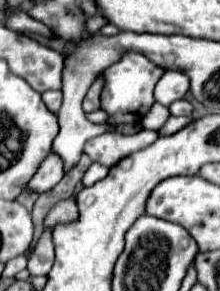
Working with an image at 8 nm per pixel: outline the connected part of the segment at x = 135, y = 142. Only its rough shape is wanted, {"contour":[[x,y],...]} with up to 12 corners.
{"contour":[[157,131],[105,133],[85,143],[91,161],[111,169],[151,145]]}

